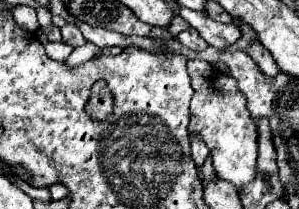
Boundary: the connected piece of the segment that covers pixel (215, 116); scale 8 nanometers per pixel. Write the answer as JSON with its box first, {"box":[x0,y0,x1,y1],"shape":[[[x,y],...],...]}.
{"box":[189,60,257,192],"shape":[[[189,60],[189,78],[195,90],[191,98],[191,122],[189,132],[205,140],[213,166],[219,178],[231,182],[237,192],[257,176],[257,128],[245,108],[245,94],[237,90],[233,76],[227,76],[203,60]]]}

